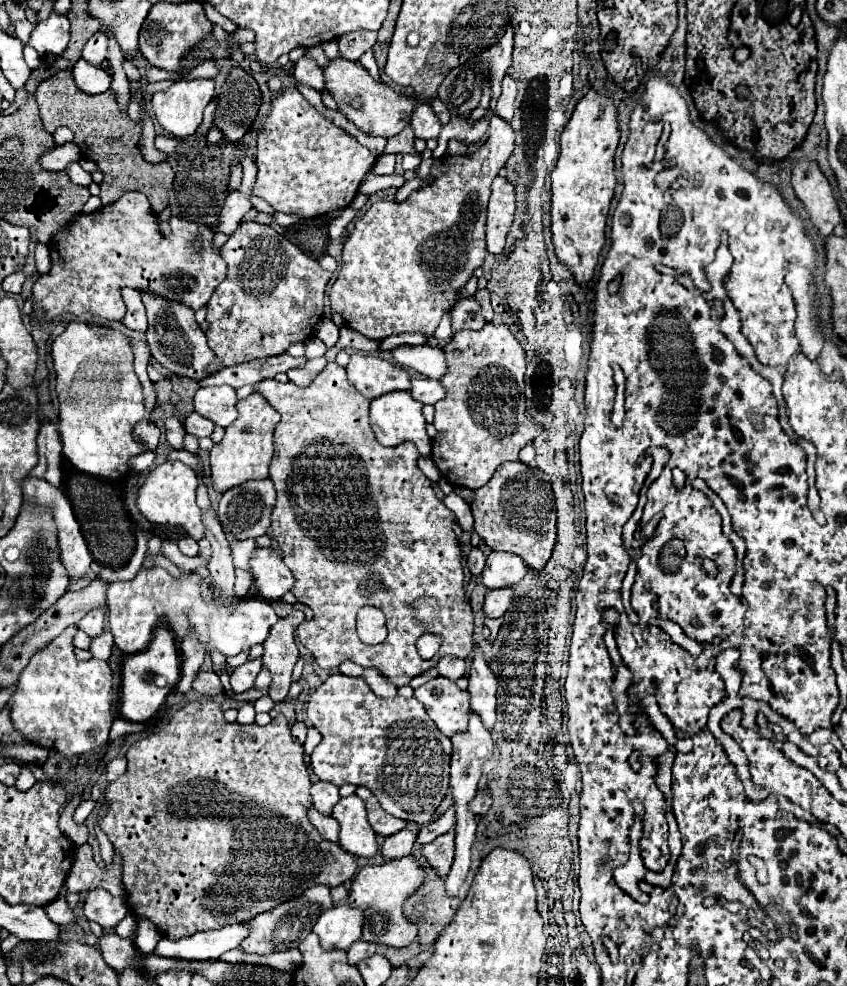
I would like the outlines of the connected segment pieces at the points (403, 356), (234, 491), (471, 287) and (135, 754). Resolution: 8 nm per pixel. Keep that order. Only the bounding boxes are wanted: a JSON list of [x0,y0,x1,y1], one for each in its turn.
[[391,346,447,378],[219,478,275,540],[455,276,477,302],[99,702,355,940]]

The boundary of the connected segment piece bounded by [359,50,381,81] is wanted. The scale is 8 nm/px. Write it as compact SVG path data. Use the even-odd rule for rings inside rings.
M369 50L363 54L363 56L361 56L359 59L359 62L376 81L381 81L379 73L380 70L374 58L372 50Z

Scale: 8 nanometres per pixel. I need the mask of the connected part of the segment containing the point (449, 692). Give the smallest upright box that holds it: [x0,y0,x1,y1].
[415,676,469,736]

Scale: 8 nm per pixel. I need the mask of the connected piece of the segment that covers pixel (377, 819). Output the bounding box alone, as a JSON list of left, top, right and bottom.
[357,788,407,836]

